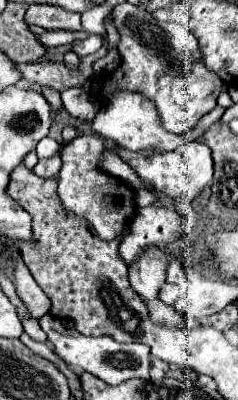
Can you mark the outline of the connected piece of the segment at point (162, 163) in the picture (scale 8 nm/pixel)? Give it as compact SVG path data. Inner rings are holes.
M189 140L183 146L167 152L167 154L155 154L155 156L149 156L149 158L143 158L135 152L125 152L125 150L117 150L117 154L125 162L129 162L145 182L153 184L155 192L163 192L169 198L181 200L185 204L193 202L203 192L203 188L209 186L209 182L213 178L211 148L203 142L197 142L197 140Z

